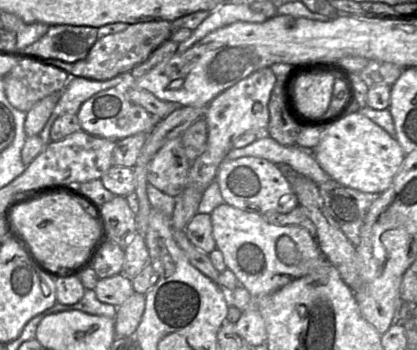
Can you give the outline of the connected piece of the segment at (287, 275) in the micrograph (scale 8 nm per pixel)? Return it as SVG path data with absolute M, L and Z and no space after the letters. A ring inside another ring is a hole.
M225 202L217 206L210 215L216 249L223 254L226 267L234 273L253 298L262 298L271 294L323 266L324 255L317 241L301 226L271 224L257 212L243 211ZM283 235L289 236L300 252L297 265L284 264L276 254L276 242Z

